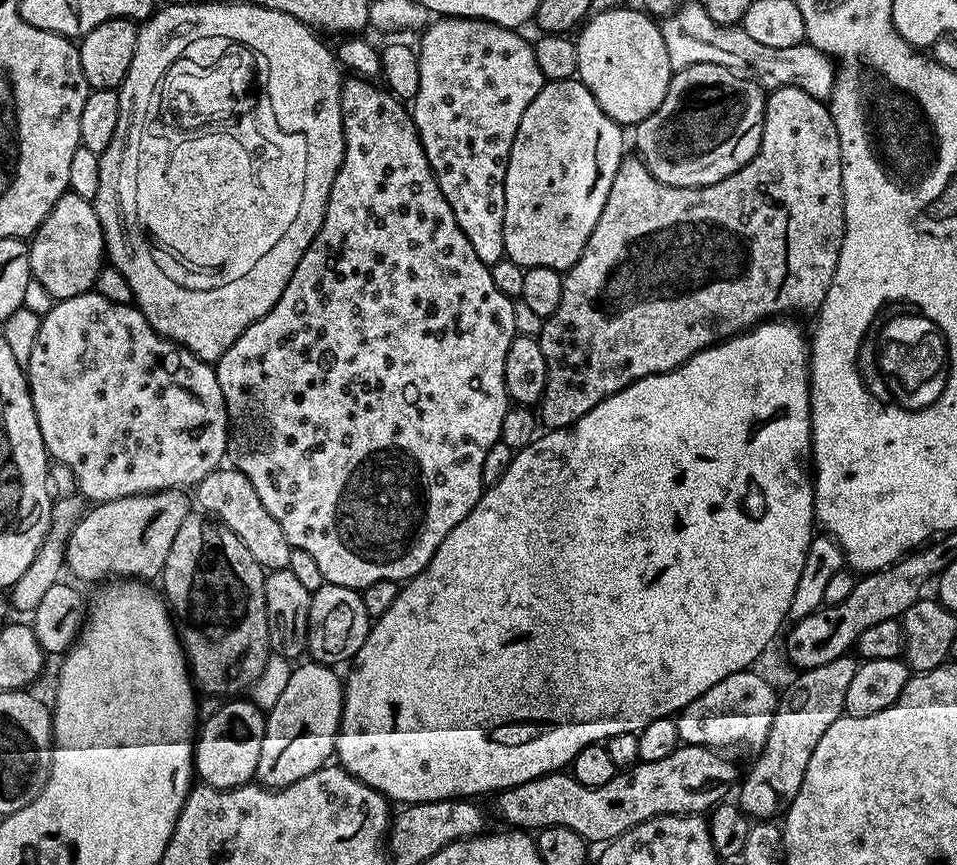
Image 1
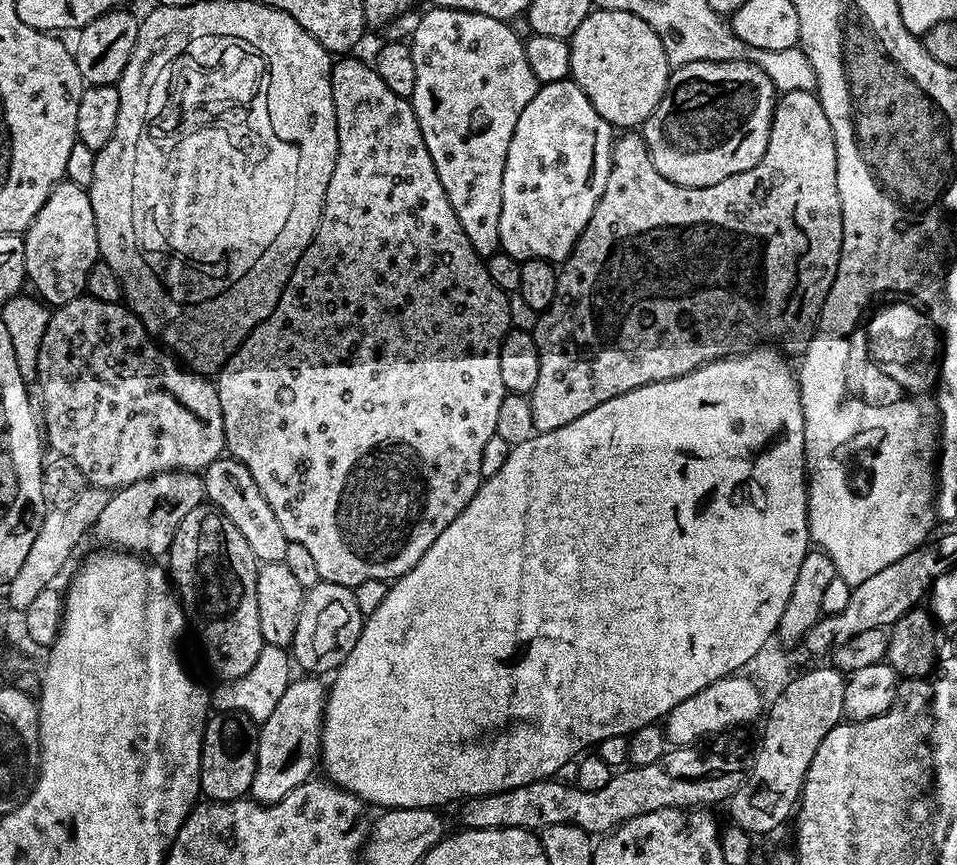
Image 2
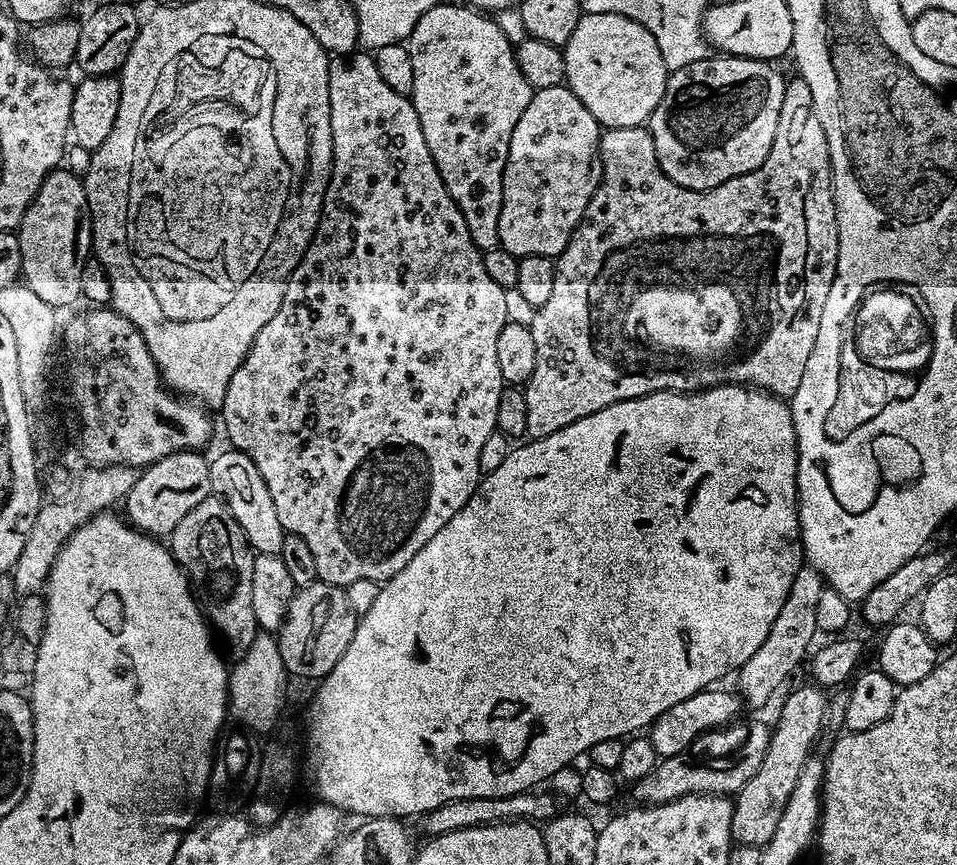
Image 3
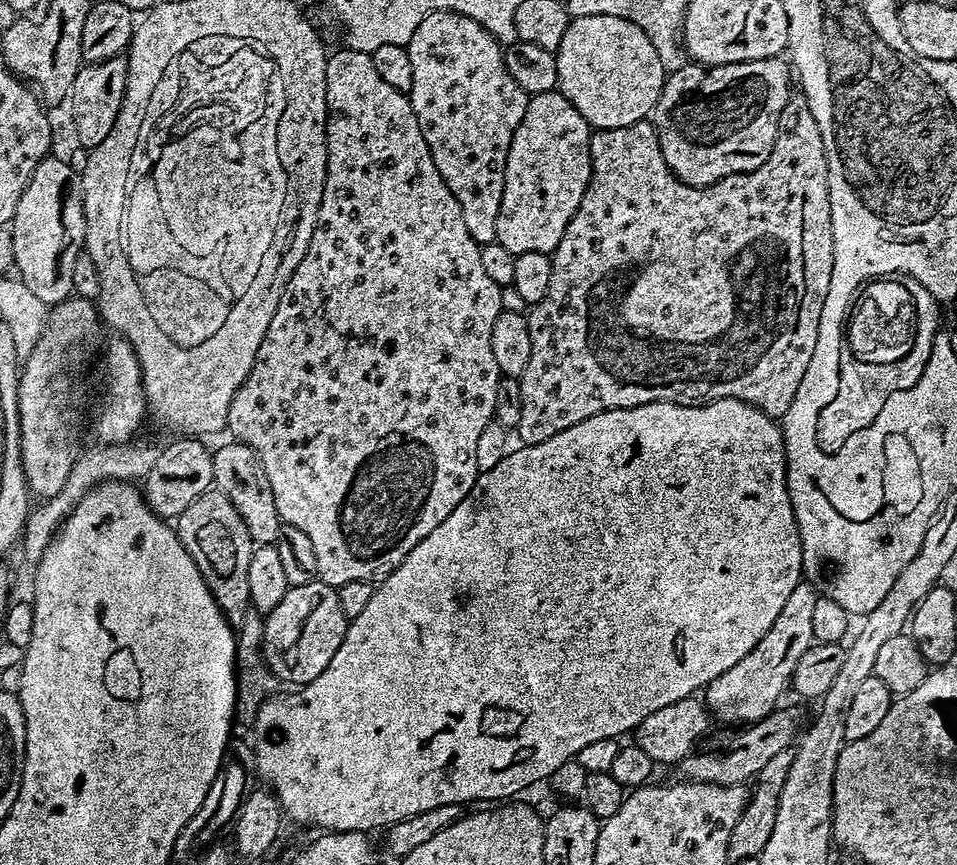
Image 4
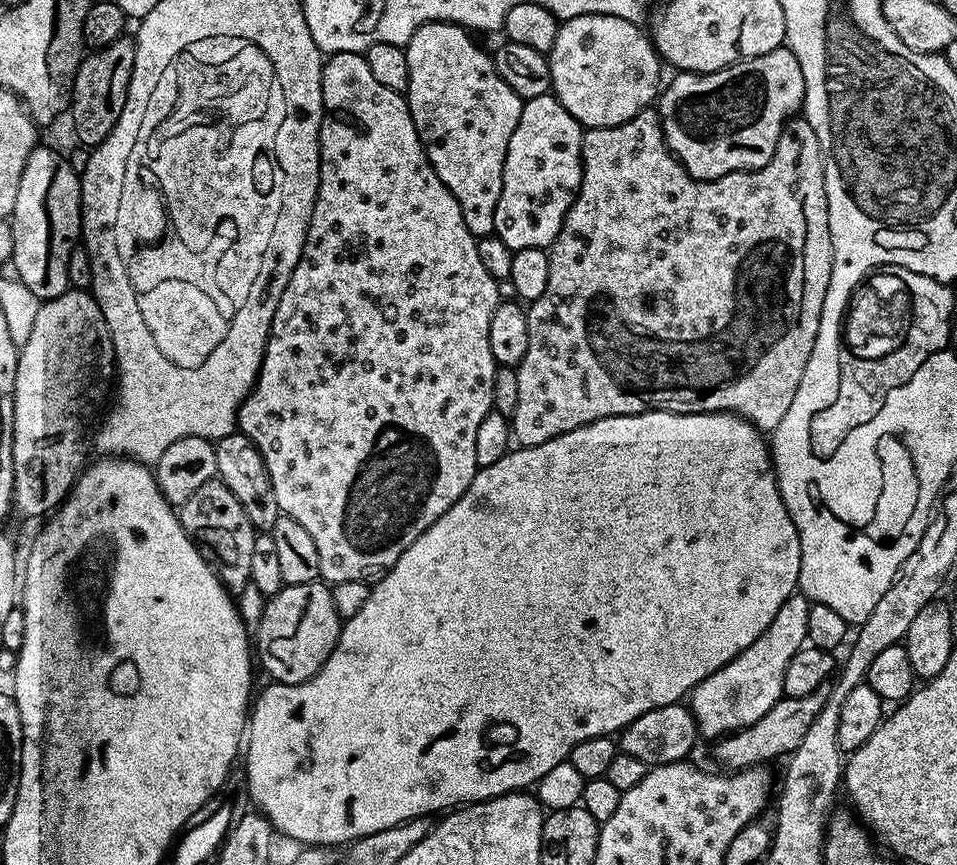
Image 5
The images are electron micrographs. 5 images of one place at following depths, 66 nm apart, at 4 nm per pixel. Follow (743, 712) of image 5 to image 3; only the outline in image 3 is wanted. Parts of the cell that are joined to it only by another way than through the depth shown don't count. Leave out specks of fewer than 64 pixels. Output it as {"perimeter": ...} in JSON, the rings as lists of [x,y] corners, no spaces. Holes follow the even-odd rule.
{"perimeter":[[[801,566],[794,574],[794,582],[790,586],[790,594],[778,614],[774,618],[774,626],[766,634],[766,642],[758,646],[758,650],[738,669],[740,676],[739,695],[743,703],[752,708],[760,708],[776,692],[776,687],[799,666],[805,663],[812,639],[818,636],[818,594],[826,586],[826,581],[820,572],[811,566]],[[812,644],[812,645],[811,645]],[[809,647],[809,648],[808,648]],[[805,655],[805,656],[804,656]],[[804,660],[804,661],[803,661]]]}

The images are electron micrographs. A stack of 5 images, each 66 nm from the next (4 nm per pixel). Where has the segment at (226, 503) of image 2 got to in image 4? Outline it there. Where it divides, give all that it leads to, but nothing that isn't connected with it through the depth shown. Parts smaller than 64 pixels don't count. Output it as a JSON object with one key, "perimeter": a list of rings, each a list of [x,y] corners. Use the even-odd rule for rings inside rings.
{"perimeter":[[[231,443],[224,444],[212,452],[214,462],[212,479],[215,487],[222,494],[226,494],[226,498],[234,502],[234,510],[242,514],[242,522],[246,522],[246,530],[253,545],[275,544],[282,521],[278,514],[278,506],[274,506],[274,490],[270,490],[270,482],[255,450],[248,444]]]}

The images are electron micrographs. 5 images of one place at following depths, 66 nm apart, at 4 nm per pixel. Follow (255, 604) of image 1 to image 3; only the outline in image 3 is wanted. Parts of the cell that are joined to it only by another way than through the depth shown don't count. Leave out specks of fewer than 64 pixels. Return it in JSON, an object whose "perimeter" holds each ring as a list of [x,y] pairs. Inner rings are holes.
{"perimeter":[[[209,494],[178,522],[170,537],[170,551],[184,569],[209,625],[218,636],[220,631],[221,638],[230,647],[248,648],[258,633],[254,606],[250,606],[254,549],[219,496]]]}

